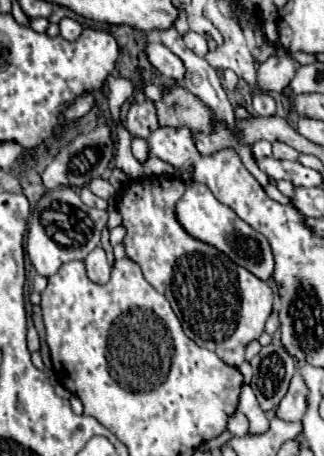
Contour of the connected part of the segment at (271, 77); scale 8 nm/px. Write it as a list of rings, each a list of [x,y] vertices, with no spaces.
[[[284,55],[284,57],[268,57],[268,61],[264,61],[258,67],[258,89],[264,91],[282,91],[284,87],[290,85],[292,77],[296,75],[300,63],[292,57],[292,55]]]

